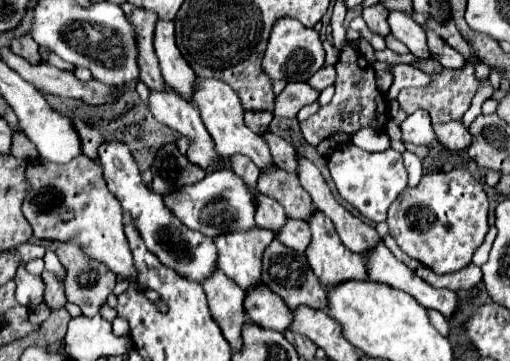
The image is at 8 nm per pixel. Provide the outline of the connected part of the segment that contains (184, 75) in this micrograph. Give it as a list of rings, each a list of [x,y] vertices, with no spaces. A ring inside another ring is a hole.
[[[159,20],[157,30],[155,30],[155,52],[159,58],[159,66],[161,66],[165,84],[173,92],[177,92],[183,100],[193,102],[197,76],[191,70],[191,66],[183,60],[177,44],[175,44],[173,22]]]

